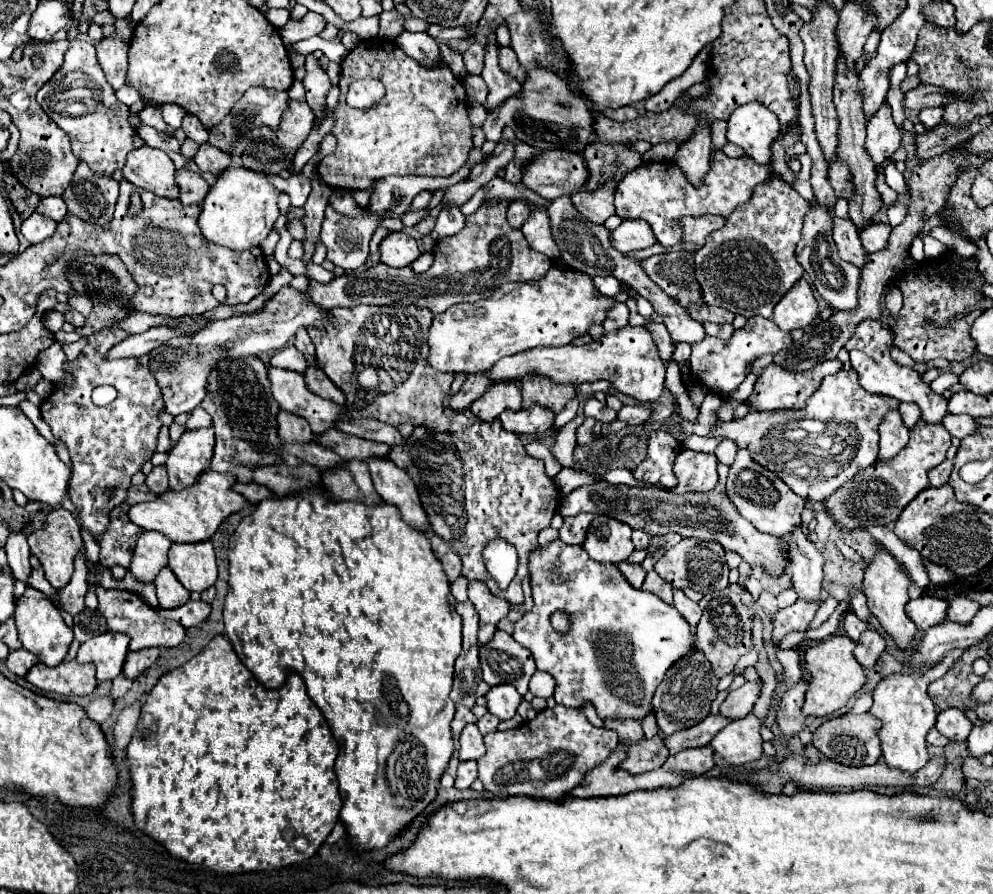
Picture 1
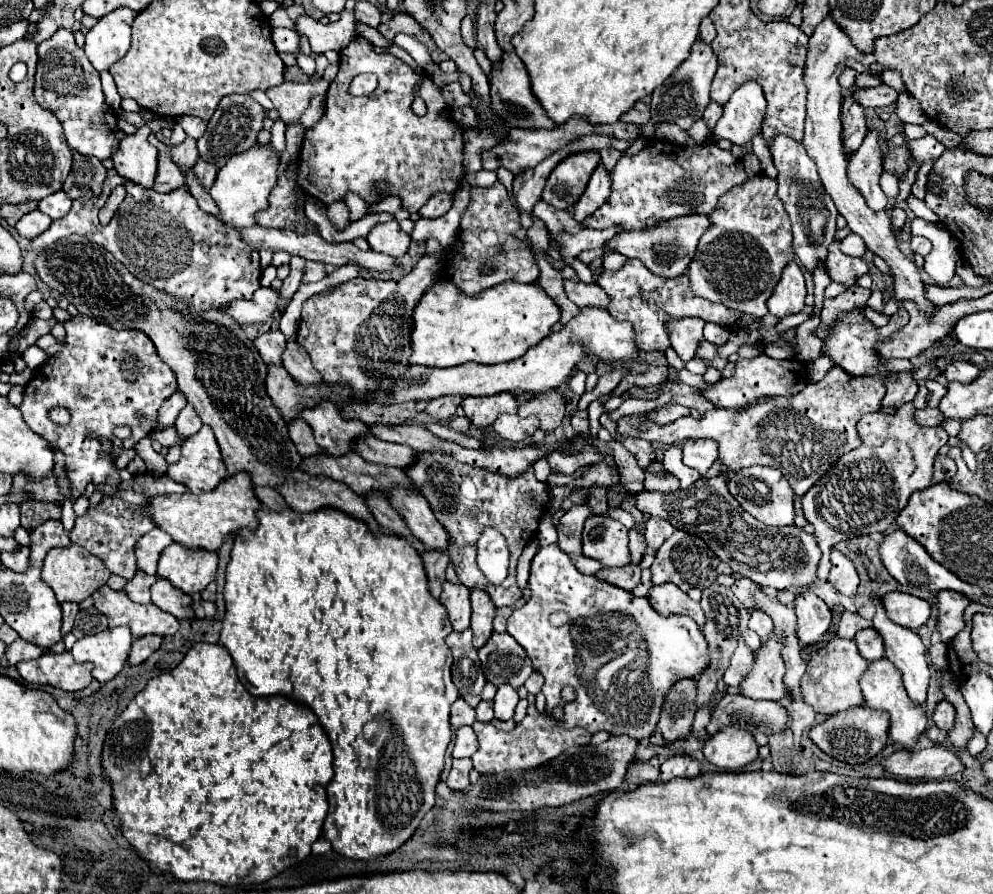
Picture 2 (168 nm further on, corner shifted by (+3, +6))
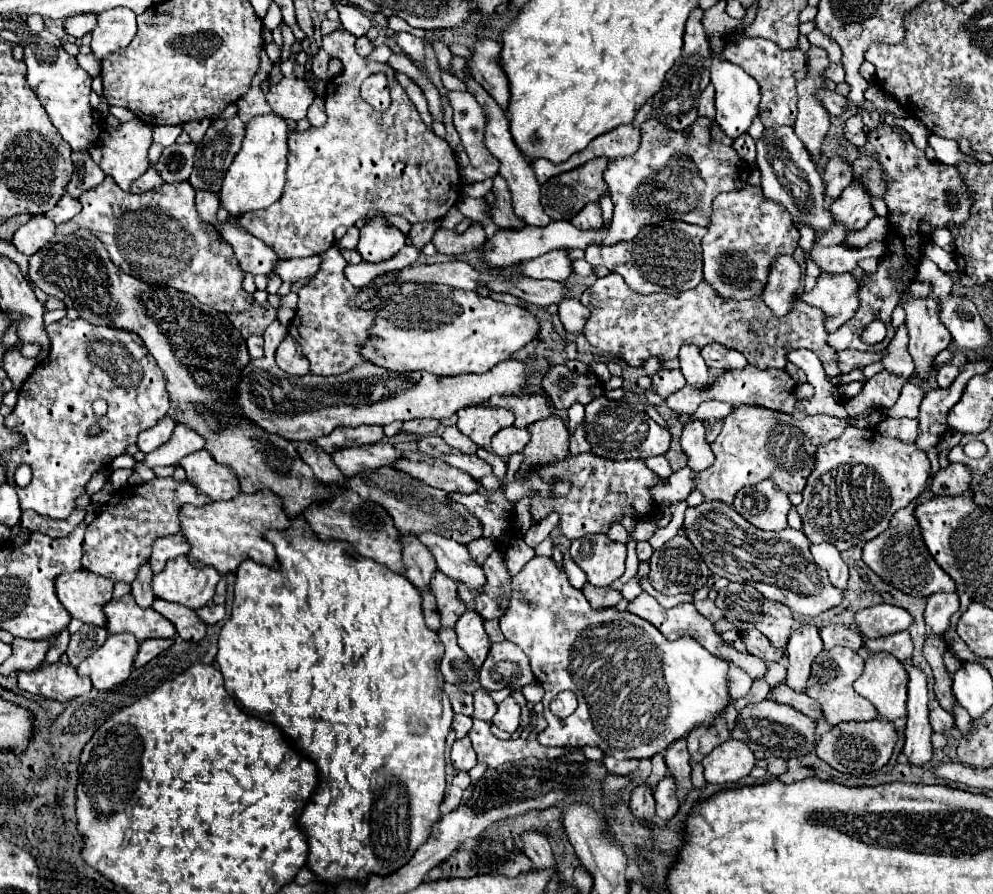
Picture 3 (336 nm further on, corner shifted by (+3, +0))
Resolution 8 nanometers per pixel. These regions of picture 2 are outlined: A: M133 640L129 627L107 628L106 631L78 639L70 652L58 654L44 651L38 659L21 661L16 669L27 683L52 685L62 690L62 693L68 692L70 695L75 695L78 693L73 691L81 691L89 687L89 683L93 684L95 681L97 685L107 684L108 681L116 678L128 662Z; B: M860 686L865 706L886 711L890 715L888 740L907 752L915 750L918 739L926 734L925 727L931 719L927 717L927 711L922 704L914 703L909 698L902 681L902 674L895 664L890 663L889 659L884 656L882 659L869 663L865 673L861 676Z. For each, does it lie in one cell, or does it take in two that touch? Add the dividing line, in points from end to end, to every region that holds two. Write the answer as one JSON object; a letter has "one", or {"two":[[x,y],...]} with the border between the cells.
{"A":{"two":[[71,652],[72,657],[77,662],[88,661],[92,665],[91,676],[94,680]]},"B":"one"}

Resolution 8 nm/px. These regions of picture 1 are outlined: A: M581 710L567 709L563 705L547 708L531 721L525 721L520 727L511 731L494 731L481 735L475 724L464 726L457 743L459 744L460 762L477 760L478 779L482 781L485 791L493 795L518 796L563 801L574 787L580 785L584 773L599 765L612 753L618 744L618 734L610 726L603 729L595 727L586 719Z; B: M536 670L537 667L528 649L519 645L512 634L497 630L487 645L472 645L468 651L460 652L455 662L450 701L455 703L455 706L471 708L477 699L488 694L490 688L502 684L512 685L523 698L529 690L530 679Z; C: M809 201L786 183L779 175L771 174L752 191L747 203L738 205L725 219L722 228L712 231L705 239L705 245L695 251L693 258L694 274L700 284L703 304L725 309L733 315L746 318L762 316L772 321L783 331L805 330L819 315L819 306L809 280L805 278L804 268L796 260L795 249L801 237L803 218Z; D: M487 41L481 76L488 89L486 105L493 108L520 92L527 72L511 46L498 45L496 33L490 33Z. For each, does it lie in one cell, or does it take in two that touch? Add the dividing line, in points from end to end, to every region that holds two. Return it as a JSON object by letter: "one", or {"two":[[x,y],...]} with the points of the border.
{"A":{"two":[[483,735],[482,740],[485,750],[483,755],[477,760]]},"B":{"two":[[479,646],[480,673],[482,678],[491,687]]},"C":{"two":[[803,277],[777,301],[772,309],[771,317]]},"D":{"two":[[499,46],[499,66],[520,84]]}}

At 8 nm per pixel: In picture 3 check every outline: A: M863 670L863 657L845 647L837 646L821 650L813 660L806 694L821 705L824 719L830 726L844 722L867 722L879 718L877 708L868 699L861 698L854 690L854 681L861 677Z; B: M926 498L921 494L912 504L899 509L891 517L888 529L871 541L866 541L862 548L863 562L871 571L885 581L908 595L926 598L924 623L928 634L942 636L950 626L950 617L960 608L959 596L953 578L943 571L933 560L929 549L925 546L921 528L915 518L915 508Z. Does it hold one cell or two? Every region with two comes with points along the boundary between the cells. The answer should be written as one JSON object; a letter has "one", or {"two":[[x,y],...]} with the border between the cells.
{"A":"one","B":{"two":[[955,592],[939,591],[925,597]]}}

